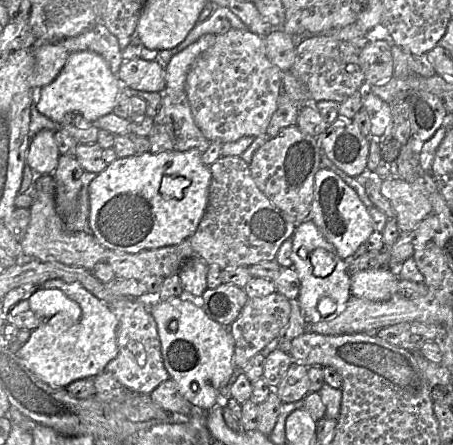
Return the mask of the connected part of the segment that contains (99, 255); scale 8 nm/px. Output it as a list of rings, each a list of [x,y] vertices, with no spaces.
[[[37,175],[35,178],[35,193],[30,207],[30,222],[20,246],[25,256],[42,262],[60,262],[65,265],[82,267],[91,271],[100,262],[105,262],[107,249],[103,247],[91,232],[73,232],[66,229],[66,225],[57,213],[55,205],[55,181],[51,176]]]

